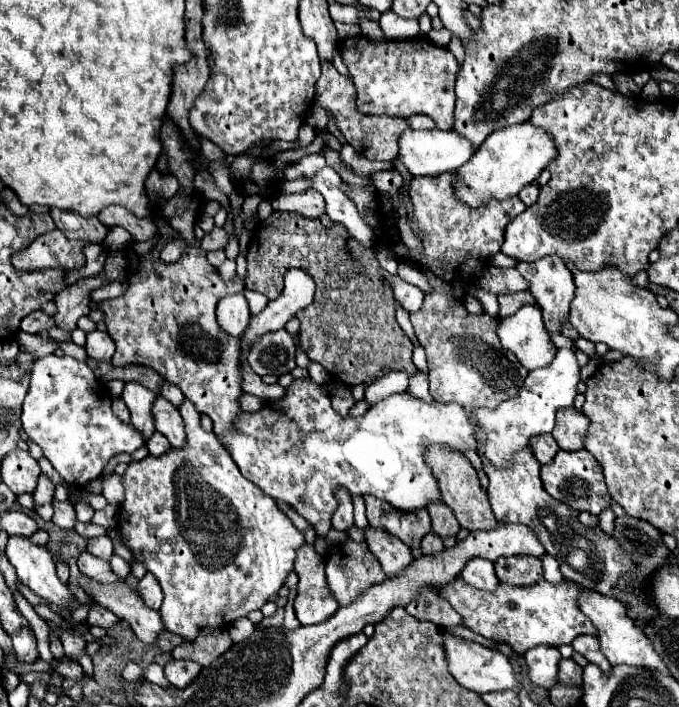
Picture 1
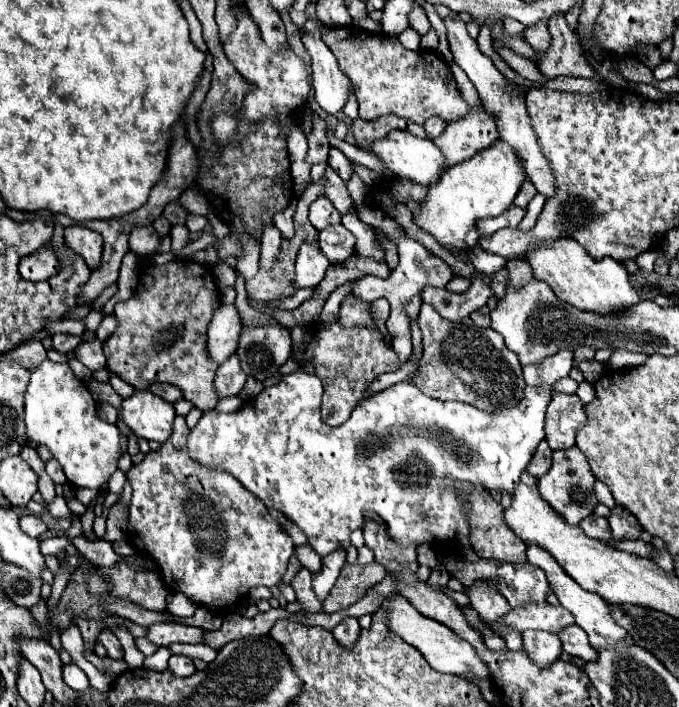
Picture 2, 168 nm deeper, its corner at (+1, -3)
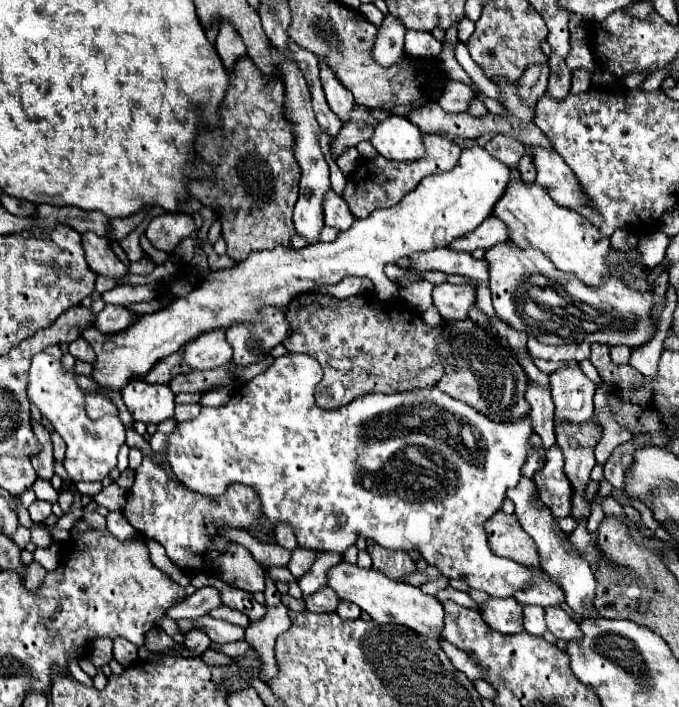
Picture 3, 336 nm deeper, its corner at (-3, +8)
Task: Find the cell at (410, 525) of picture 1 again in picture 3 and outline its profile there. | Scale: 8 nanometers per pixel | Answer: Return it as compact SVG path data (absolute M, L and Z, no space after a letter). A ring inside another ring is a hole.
M367 541L367 553L373 559L373 569L381 571L393 581L403 581L405 575L415 571L415 563L409 559L405 551L389 551L375 541Z

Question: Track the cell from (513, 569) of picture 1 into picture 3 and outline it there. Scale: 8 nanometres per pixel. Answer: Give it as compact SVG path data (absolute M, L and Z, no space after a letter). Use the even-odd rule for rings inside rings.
M533 585L533 589L523 589L521 593L515 593L515 599L521 605L541 605L541 607L559 607L565 601L563 589L559 585Z

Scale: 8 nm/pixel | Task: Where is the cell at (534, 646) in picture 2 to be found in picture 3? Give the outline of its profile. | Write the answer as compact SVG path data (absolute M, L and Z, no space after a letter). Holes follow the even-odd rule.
M523 605L523 623L525 623L525 631L531 635L543 635L545 629L545 615L543 615L543 607L539 605Z

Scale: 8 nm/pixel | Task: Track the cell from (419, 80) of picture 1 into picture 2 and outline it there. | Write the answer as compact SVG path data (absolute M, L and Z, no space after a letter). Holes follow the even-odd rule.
M355 24L345 28L325 28L325 44L335 54L339 68L353 82L359 100L359 116L363 120L395 114L417 124L423 124L423 120L431 116L451 122L467 112L467 102L463 100L447 62L431 50L407 50L397 38L369 34Z

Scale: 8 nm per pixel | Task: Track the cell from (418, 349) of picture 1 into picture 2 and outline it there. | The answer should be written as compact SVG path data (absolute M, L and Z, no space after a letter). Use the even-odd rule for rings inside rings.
M421 292L419 294L415 294L407 304L405 304L405 312L407 312L407 318L409 318L409 322L413 322L413 320L417 320L417 316L419 316L419 308L421 308Z

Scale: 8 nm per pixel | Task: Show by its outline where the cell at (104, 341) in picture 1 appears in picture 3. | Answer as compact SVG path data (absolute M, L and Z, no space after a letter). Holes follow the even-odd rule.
M81 337L81 339L75 339L73 343L69 343L69 353L79 359L79 361L85 361L85 363L93 363L95 361L95 351L91 349L91 345Z

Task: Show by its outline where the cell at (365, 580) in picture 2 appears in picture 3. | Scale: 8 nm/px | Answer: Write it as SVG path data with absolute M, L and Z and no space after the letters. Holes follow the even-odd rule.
M329 587L317 589L313 595L303 597L303 601L305 601L305 609L311 613L331 613L337 609L337 603L339 603L337 595Z

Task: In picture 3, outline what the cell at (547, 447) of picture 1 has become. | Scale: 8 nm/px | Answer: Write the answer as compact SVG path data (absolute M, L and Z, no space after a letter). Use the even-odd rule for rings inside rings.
M531 435L527 443L527 461L521 467L521 473L527 477L533 477L535 471L543 467L543 463L545 463L545 449L541 445L541 439L537 435Z

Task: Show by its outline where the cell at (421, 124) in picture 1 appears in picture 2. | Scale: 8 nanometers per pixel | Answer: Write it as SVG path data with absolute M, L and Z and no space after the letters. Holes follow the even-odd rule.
M433 116L433 118L425 120L425 124L423 124L423 128L425 128L427 136L431 136L431 138L437 138L437 136L445 130L445 126L447 126L447 124L445 124L441 118L437 118L437 116Z

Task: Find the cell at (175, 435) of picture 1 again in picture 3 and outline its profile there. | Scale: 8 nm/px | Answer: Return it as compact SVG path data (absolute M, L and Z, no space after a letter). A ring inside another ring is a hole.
M135 379L123 389L123 401L135 421L161 423L173 417L175 395L167 385L151 385Z

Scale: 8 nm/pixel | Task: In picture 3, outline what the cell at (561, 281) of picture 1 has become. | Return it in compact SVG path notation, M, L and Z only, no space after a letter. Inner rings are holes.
M529 381L525 399L531 405L531 413L529 413L531 429L533 429L533 433L537 433L541 437L543 447L549 449L551 445L555 445L555 431L553 431L555 405L551 401L551 391Z

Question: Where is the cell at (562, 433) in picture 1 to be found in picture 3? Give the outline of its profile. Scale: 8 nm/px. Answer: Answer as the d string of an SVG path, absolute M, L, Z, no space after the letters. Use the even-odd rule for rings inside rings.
M561 365L549 375L555 403L555 421L585 423L593 417L595 385L585 377L579 365Z

